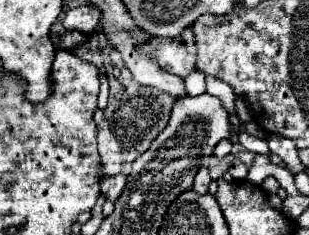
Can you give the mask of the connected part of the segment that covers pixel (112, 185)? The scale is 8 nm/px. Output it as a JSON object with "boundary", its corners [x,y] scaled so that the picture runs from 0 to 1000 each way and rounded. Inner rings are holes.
{"boundary":[[[375,745],[375,753],[343,753],[330,770],[330,821],[343,847],[356,855],[375,855],[388,838],[388,813],[401,804],[401,779],[408,779],[408,753],[401,745]]]}

